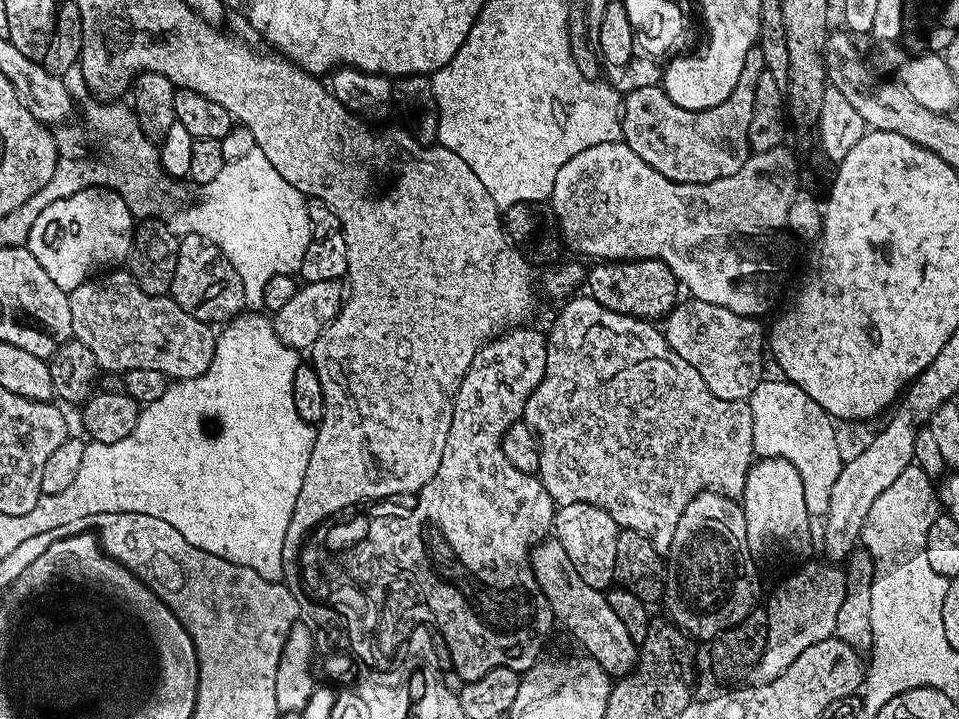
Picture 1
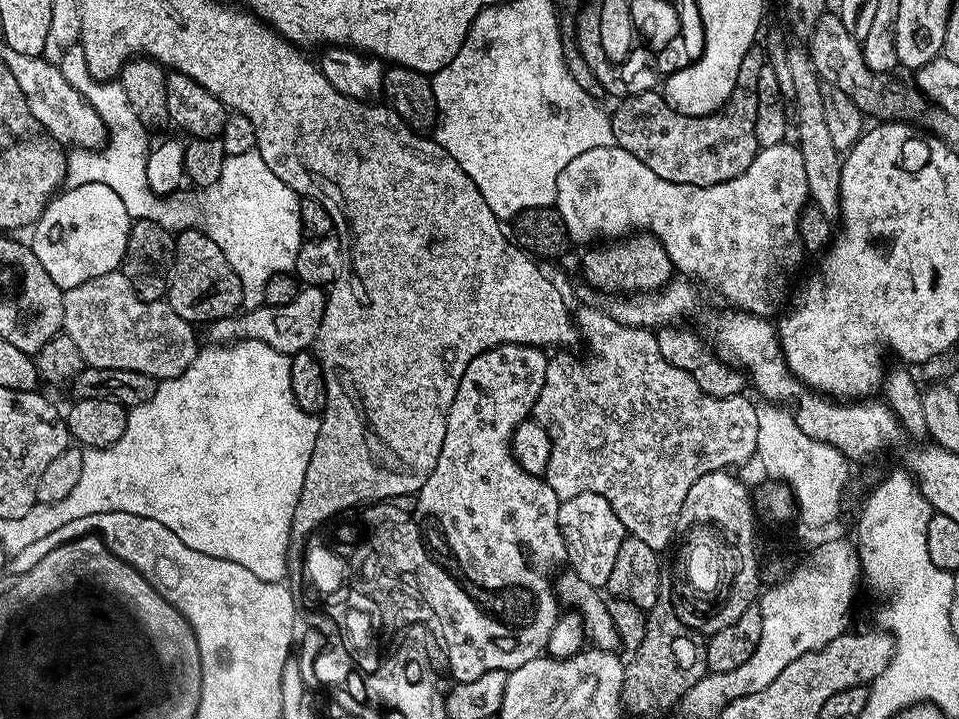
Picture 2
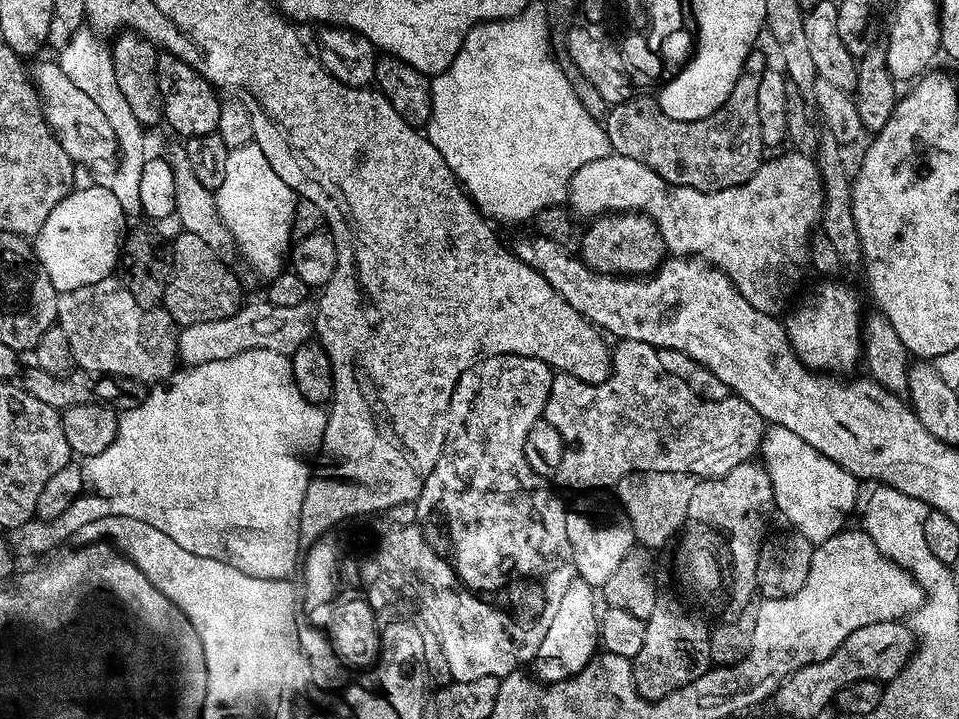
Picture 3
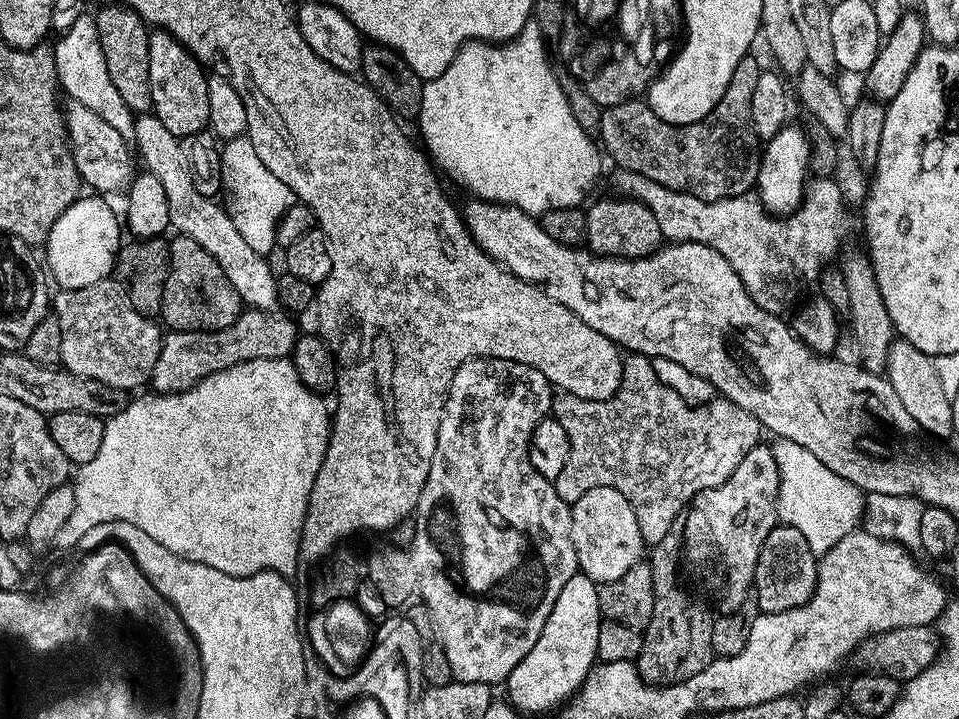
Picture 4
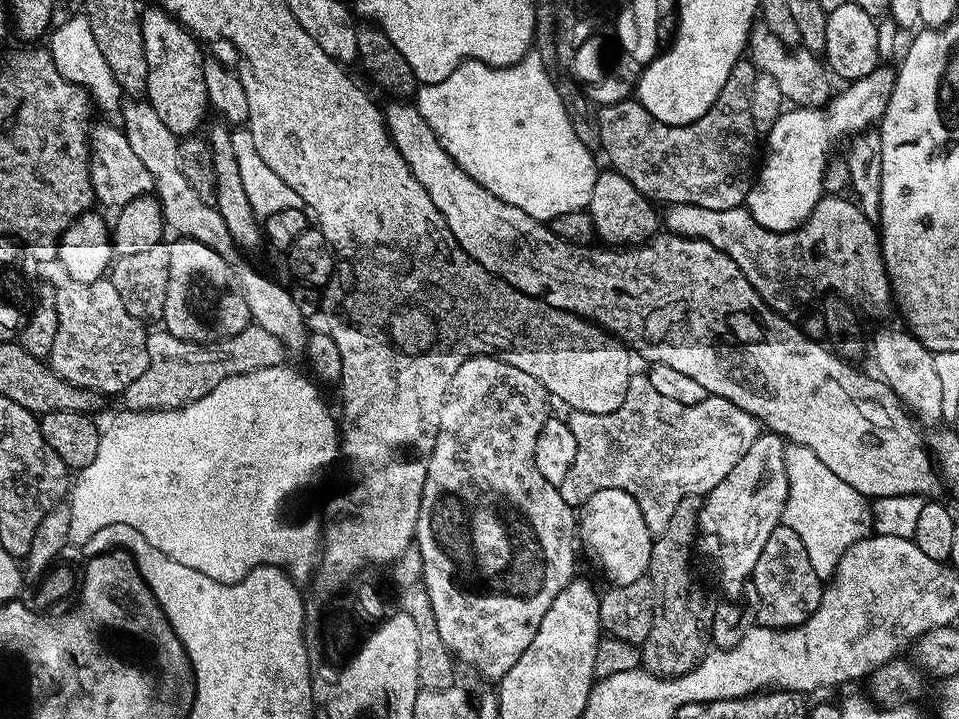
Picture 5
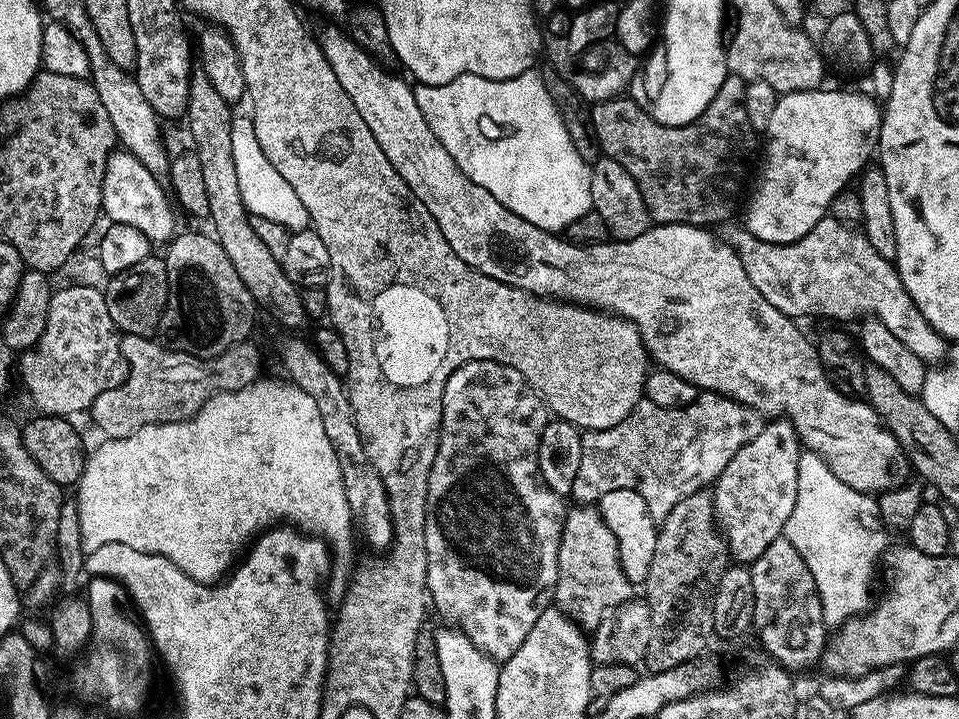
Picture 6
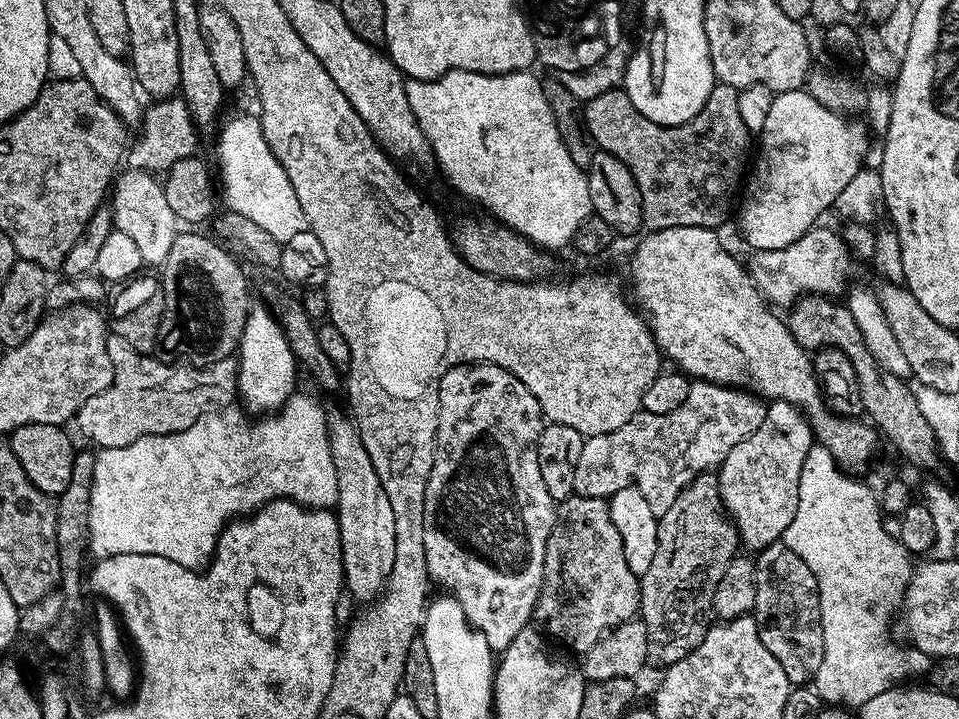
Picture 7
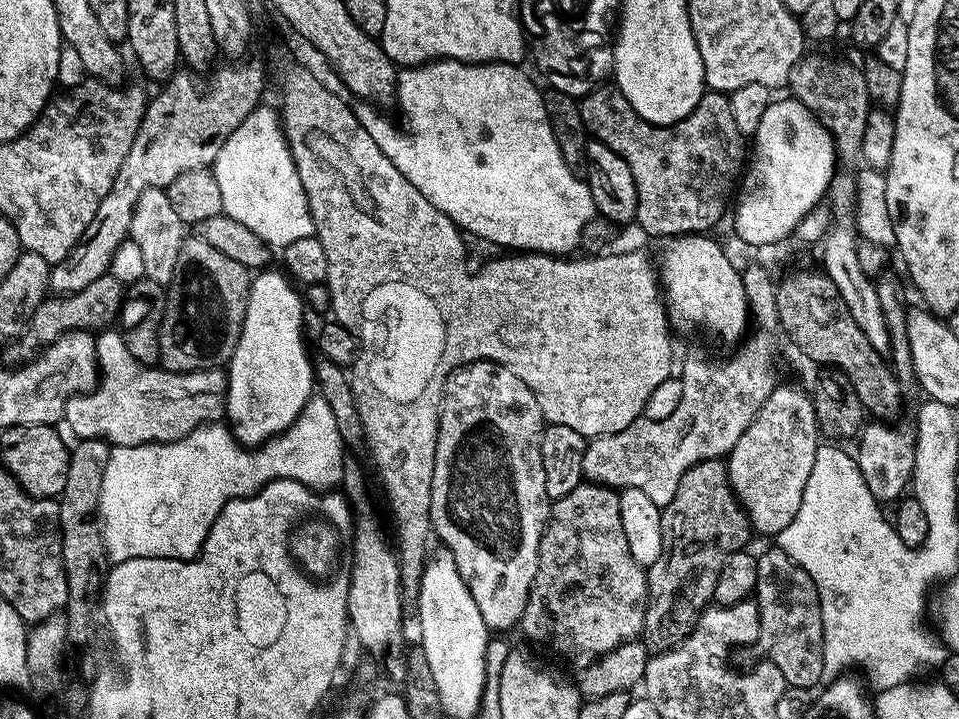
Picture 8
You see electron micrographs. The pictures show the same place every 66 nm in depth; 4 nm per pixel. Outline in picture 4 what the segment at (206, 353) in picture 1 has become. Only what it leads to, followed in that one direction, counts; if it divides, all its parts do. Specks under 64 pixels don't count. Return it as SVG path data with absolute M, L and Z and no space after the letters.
M109 278L94 282L94 286L70 288L57 293L54 296L54 315L62 330L60 364L65 369L127 390L151 381L160 353L161 325L132 308L123 284Z

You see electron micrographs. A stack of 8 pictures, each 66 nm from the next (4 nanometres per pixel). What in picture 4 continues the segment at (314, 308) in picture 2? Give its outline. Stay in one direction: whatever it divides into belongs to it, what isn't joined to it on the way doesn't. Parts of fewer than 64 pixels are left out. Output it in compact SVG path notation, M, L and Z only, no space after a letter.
M244 310L229 328L217 332L169 331L160 341L160 353L152 371L151 387L156 387L153 389L157 393L185 392L200 380L206 379L211 372L226 370L239 360L282 360L291 357L298 335L296 324L292 321L295 319L284 314L275 316L276 314L272 310Z

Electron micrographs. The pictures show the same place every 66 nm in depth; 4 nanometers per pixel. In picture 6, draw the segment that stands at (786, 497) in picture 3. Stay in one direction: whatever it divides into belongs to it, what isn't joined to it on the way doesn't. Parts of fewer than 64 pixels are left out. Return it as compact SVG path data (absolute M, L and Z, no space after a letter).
M807 450L801 451L800 457L798 458L797 476L798 476L798 496L796 498L794 498L794 510L790 510L790 518L786 522L786 526L784 527L784 534L783 535L785 536L785 538L787 538L787 540L789 540L790 543L792 543L792 545L794 546L794 550L798 550L798 554L802 554L802 558L806 562L806 566L810 566L810 574L814 574L814 582L818 586L818 594L820 595L820 601L822 602L822 606L824 607L825 625L832 626L832 624L833 624L833 626L839 626L843 623L845 623L853 618L859 617L861 614L869 611L870 605L873 603L873 600L874 600L874 595L872 596L872 574L874 572L874 568L873 568L874 560L873 559L875 558L876 555L877 555L876 556L876 559L877 559L877 557L879 557L881 555L881 553L883 553L885 551L885 548L886 548L886 543L884 544L884 540L882 537L872 536L872 516L873 516L873 520L874 520L874 513L876 512L877 497L875 495L869 494L867 492L859 492L858 490L854 490L850 486L846 486L846 482L842 482L842 478L838 478L837 476L835 476L834 470L830 470L830 466L826 466L826 462L824 461L824 459L822 459L822 457L820 457L820 454L818 452L810 452Z

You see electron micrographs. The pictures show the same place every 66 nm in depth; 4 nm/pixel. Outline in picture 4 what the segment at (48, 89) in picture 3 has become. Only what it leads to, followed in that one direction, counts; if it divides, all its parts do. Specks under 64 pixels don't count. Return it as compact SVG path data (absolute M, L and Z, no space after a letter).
M79 102L69 104L69 108L67 105L64 112L64 123L67 127L68 139L72 146L72 157L76 163L76 168L80 171L81 181L87 187L89 184L92 187L89 189L96 194L109 194L108 192L120 191L120 193L123 193L134 179L134 171L132 172L132 156L134 160L134 152L130 147L129 141L122 134L118 134L117 130L114 130L113 126L110 126L105 118L95 113L89 105Z

